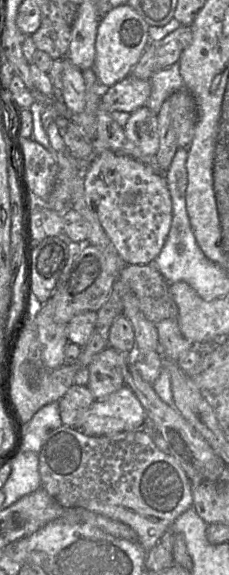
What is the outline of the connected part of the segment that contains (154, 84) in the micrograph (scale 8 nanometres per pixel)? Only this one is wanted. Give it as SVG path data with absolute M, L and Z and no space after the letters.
M178 61L158 69L149 78L149 81L151 84L151 94L145 106L154 113L160 110L162 103L170 95L180 89L186 89L180 74Z

